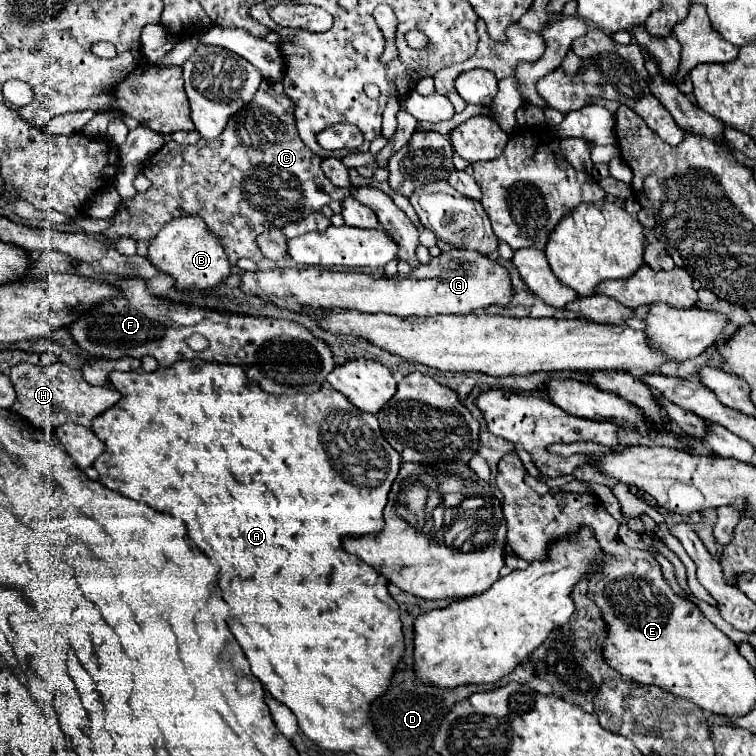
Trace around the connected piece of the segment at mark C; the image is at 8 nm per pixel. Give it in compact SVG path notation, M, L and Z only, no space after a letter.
M262 81L254 99L228 119L228 125L218 139L200 139L196 145L188 147L168 141L156 155L152 155L142 167L142 173L152 181L152 187L146 193L136 193L130 201L122 201L114 215L114 225L104 231L104 235L110 241L112 237L152 241L174 217L196 213L206 221L212 233L222 237L232 265L242 257L258 263L264 255L256 245L256 233L262 233L272 225L284 227L288 221L300 221L334 199L366 197L366 205L374 209L382 221L382 229L398 245L398 257L416 269L420 261L416 259L414 249L420 233L406 213L376 187L332 185L322 173L320 161L322 157L312 153L300 141L294 105L288 101L282 85Z

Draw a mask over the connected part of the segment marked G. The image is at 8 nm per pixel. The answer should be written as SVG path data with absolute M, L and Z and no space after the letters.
M450 249L448 253L442 251L438 257L432 257L430 263L422 263L416 271L412 271L406 277L400 275L380 275L380 273L354 273L354 271L322 271L316 267L308 269L274 269L274 271L240 271L242 283L240 289L244 293L252 293L262 297L264 301L274 303L280 309L296 311L304 305L310 307L322 307L322 309L356 309L364 313L390 313L398 317L434 317L442 313L454 313L454 315L466 315L474 313L476 309L486 309L492 305L508 307L512 299L512 281L510 273L492 261L490 257L470 251L470 249Z

